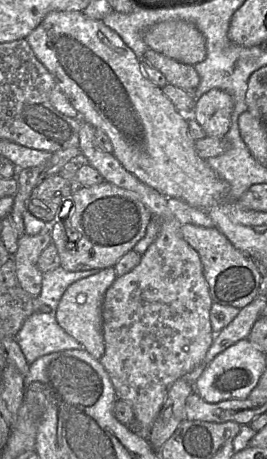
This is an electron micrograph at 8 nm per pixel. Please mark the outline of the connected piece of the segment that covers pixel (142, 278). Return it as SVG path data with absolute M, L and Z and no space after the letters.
M82 121L79 130L79 149L84 161L102 175L104 182L135 193L152 217L159 222L159 233L141 255L139 264L127 274L117 276L107 289L102 305L105 350L100 363L111 379L116 399L124 400L133 407L135 418L141 422L148 436L172 384L191 373L205 359L216 335L212 331L210 321L213 301L200 257L182 237L182 224L169 209L168 198L128 172L113 154L101 150L95 140L95 130L91 124Z

